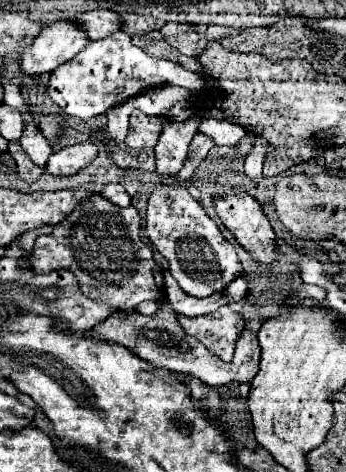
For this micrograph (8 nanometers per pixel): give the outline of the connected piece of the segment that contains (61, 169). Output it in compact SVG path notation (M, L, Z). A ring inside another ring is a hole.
M84 141L72 147L64 147L58 153L52 153L48 159L48 171L52 175L74 175L80 169L88 167L98 157L98 145Z

